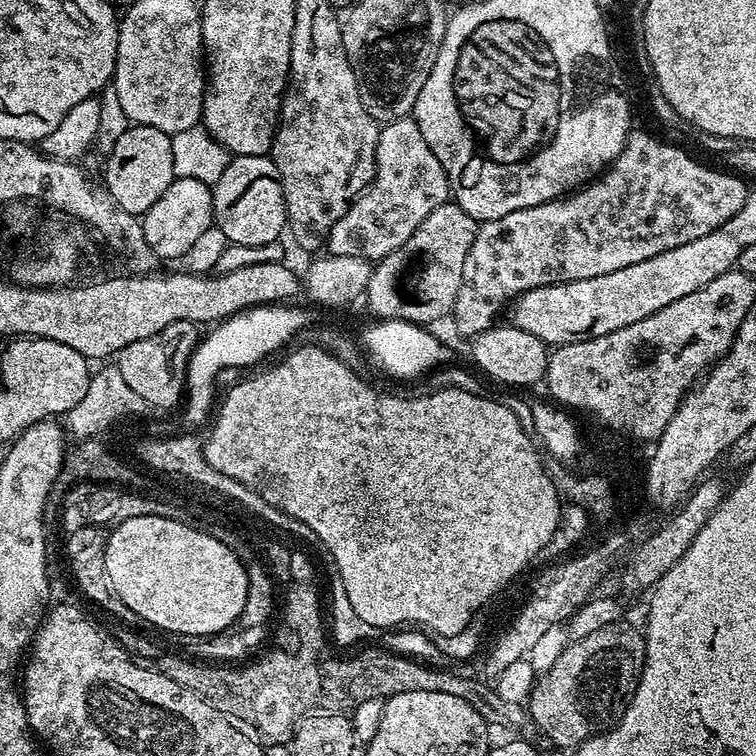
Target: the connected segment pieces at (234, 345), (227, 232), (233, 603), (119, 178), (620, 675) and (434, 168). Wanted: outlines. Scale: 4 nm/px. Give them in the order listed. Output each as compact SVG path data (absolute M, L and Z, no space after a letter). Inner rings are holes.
M260 305L248 308L244 313L229 316L227 320L215 325L197 344L188 363L188 374L185 380L186 399L184 420L190 426L200 426L214 410L216 397L216 376L230 366L250 366L272 352L280 349L292 339L305 325L310 325L314 314L310 310L302 311L296 306Z
M271 155L266 156L232 156L226 170L222 170L222 178L211 185L212 218L215 227L232 244L240 248L264 248L272 244L280 235L285 235L288 222L288 211L284 201L284 187L278 174L278 166L272 161Z
M166 517L130 518L129 521L117 523L108 532L104 576L109 587L133 617L141 616L146 623L165 628L168 632L181 632L184 638L213 636L215 632L231 626L238 614L242 614L250 579L250 573L244 567L245 561L240 560L231 547L218 538Z
M132 124L113 142L112 153L104 164L102 183L119 208L140 218L166 194L166 186L175 179L171 135L154 130L154 126Z
M623 619L615 620L610 626L602 626L602 630L594 630L594 634L590 634L587 638L569 642L562 650L562 654L558 654L558 662L554 662L554 666L550 666L550 670L543 673L532 686L532 691L529 693L526 701L528 713L531 714L532 721L536 723L536 727L540 729L541 733L547 739L549 736L558 747L565 748L565 750L578 747L582 741L590 739L597 729L607 729L613 723L614 717L619 718L623 716L628 709L628 704L632 701L632 695L636 689L636 683L640 680L640 669L644 667L644 633L637 625L635 628L632 624L624 623Z
M411 118L387 121L378 134L378 150L376 151L376 173L367 188L353 200L346 214L334 222L334 226L326 241L326 248L333 256L346 258L362 258L369 262L379 262L383 256L398 250L422 226L433 210L438 210L440 204L447 204L450 200L448 175L438 162L438 157L430 146L426 146L424 132L418 130L418 122Z

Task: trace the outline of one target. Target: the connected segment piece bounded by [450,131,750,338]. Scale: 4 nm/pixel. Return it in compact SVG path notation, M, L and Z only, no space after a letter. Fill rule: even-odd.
M633 131L627 137L624 149L618 154L618 158L608 165L603 174L597 175L591 182L583 185L579 190L573 191L567 198L551 200L538 206L530 206L526 210L514 210L510 214L502 214L502 218L483 221L476 229L474 246L470 246L470 254L466 254L466 262L462 262L462 286L458 286L458 298L454 302L450 316L456 319L456 332L460 336L475 338L488 328L497 323L496 315L505 308L513 298L521 296L523 292L529 292L535 288L541 288L547 284L565 284L571 280L582 278L598 278L598 274L610 274L614 270L622 270L622 266L634 266L634 262L646 262L646 258L654 258L654 254L662 254L662 250L674 250L674 246L686 246L686 242L694 242L694 238L702 238L702 234L710 234L710 230L718 230L746 202L750 188L739 175L731 171L715 172L704 164L699 164L692 156L687 156L680 148L651 136L648 132Z

